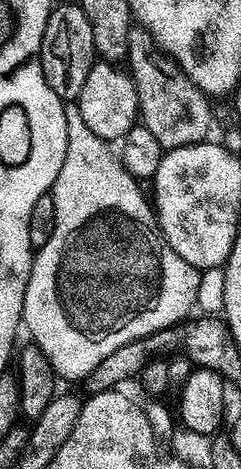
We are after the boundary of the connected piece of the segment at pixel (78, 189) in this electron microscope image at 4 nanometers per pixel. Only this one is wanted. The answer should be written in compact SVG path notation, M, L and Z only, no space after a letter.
M64 103L63 109L65 110L65 134L67 135L65 162L61 162L61 170L57 174L55 185L51 187L49 193L53 198L53 206L55 207L55 225L53 226L53 234L49 234L49 242L45 242L45 246L38 248L31 261L29 282L25 286L21 324L25 332L27 328L28 334L31 335L28 337L43 351L45 358L49 358L56 377L63 379L64 376L67 380L83 382L93 370L93 366L98 366L104 358L113 354L113 350L117 350L120 346L125 346L137 338L145 338L149 334L160 332L166 328L174 328L176 324L186 321L192 315L191 307L194 306L195 299L199 296L201 272L189 262L185 262L185 258L181 258L181 254L177 254L177 250L173 250L173 246L169 246L165 234L159 229L159 218L155 215L152 201L140 188L140 181L129 175L127 167L123 165L116 149L114 152L111 149L114 147L108 141L102 140L100 136L93 134L93 130L89 130L85 118L81 118L78 103Z

